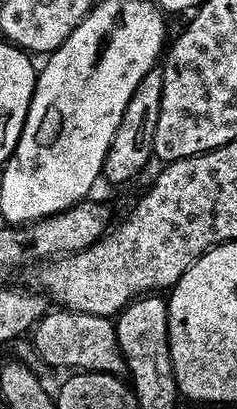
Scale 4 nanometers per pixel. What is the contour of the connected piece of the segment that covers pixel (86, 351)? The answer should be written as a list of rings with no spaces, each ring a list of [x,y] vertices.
[[[57,308],[48,311],[34,327],[31,339],[40,358],[51,366],[122,377],[128,373],[125,357],[118,348],[116,325],[105,317],[78,310]]]

